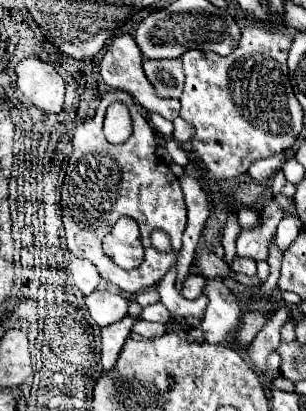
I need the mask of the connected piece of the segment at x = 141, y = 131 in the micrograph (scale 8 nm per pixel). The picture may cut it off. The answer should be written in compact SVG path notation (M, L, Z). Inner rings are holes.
M104 93L100 99L100 107L96 109L96 117L84 121L84 127L80 127L82 125L78 125L72 135L72 159L66 161L66 179L62 181L62 241L66 243L70 255L82 257L82 235L92 233L92 237L100 241L104 239L106 231L112 229L118 217L126 215L136 219L146 253L142 265L132 269L132 293L144 287L152 287L176 263L174 253L158 253L152 247L152 229L166 231L172 239L174 251L180 251L182 247L182 233L186 229L186 207L178 179L170 173L168 165L154 153L154 131L128 93ZM114 101L126 103L134 119L132 137L120 145L108 143L102 133L104 111Z

